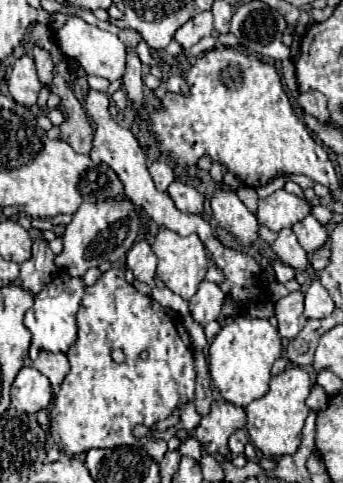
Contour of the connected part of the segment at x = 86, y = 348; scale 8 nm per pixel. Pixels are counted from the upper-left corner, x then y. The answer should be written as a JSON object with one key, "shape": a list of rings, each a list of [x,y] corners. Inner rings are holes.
{"shape":[[[111,267],[93,287],[85,289],[77,327],[79,337],[67,353],[71,371],[49,411],[51,437],[61,451],[77,455],[93,447],[141,445],[141,439],[133,437],[133,427],[153,427],[177,407],[181,411],[177,427],[163,433],[149,431],[147,439],[163,437],[169,441],[179,429],[193,431],[199,425],[201,415],[193,403],[195,369],[191,339],[173,311],[141,295],[125,281],[125,271]],[[113,349],[125,353],[125,363],[119,365],[111,359]],[[143,351],[149,353],[147,359],[139,357]]]}

